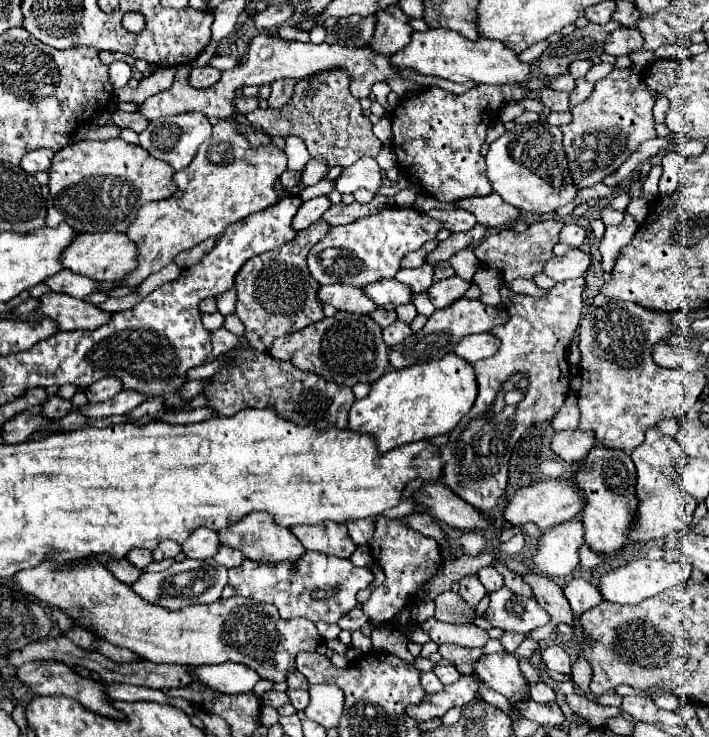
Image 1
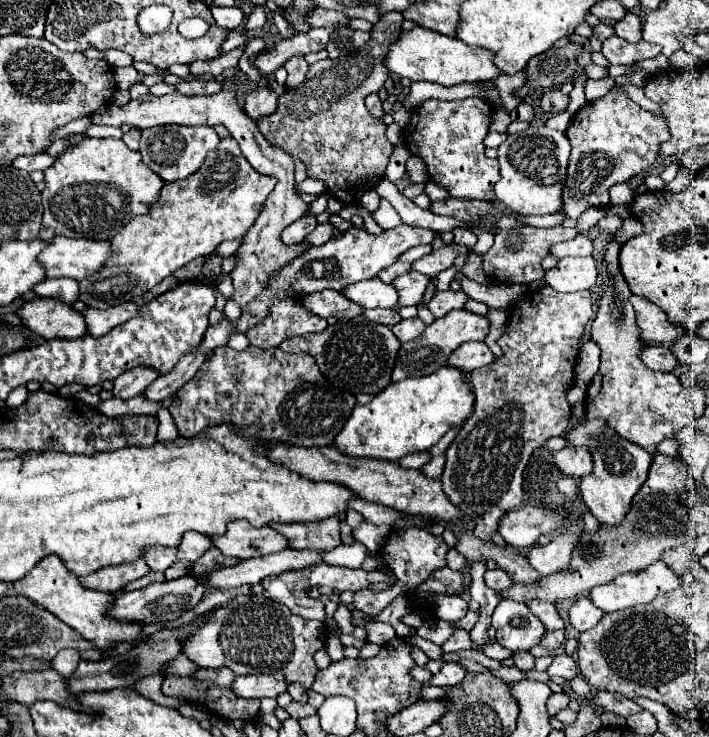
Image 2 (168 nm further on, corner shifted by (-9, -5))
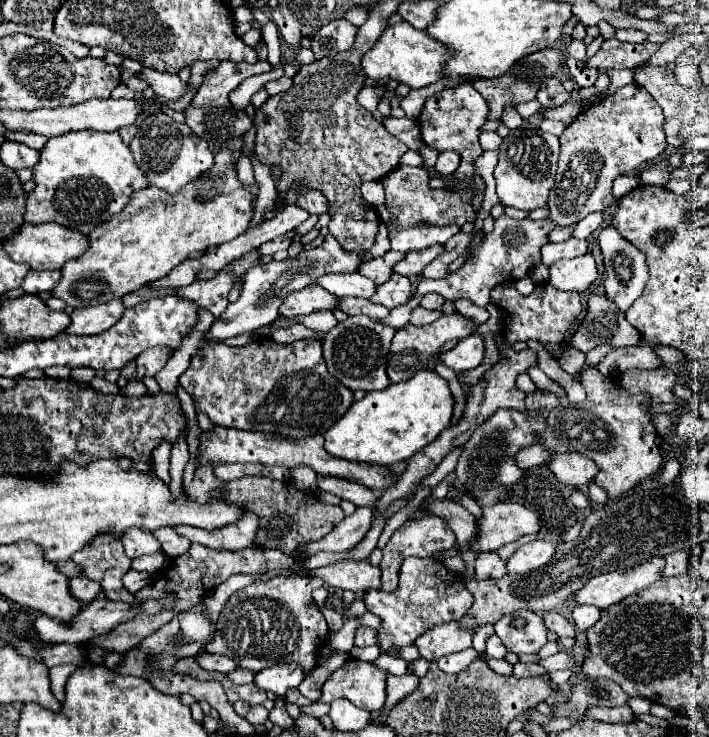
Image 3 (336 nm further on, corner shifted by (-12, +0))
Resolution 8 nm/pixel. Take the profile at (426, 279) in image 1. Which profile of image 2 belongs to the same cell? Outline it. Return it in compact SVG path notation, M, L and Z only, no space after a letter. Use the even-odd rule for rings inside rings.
M409 272L399 276L393 286L399 290L399 304L397 306L411 306L423 298L423 292L429 284L429 276L421 272Z

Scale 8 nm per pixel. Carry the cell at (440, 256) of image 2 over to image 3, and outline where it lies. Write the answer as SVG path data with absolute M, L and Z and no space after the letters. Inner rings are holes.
M430 245L426 249L418 249L418 251L410 251L406 253L406 257L396 263L392 267L394 273L402 275L402 277L418 277L422 273L422 269L432 261L436 259L436 255L440 255L442 251L442 245Z

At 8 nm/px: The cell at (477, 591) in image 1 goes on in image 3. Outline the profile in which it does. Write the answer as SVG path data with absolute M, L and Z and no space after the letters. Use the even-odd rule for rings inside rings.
M456 621L456 623L446 623L440 627L434 627L432 631L426 631L414 641L414 645L418 647L422 659L436 661L454 651L472 647L472 635L474 635L472 631L462 629Z

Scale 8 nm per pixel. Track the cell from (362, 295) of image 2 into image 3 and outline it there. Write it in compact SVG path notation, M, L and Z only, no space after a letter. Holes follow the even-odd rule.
M330 273L316 279L316 285L324 287L328 293L336 297L364 297L370 299L372 291L376 291L376 285L360 275L360 273Z

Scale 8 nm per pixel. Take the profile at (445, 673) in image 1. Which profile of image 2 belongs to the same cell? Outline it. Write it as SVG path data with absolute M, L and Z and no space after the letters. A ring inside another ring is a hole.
M445 662L441 672L437 672L433 678L431 678L431 684L433 686L457 686L463 682L463 676L465 676L465 670L455 664L455 662Z

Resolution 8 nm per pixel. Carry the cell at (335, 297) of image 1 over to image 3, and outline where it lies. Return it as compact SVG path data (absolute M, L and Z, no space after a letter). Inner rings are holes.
M308 285L300 291L292 291L290 295L286 295L278 311L286 319L294 319L294 317L308 315L308 313L322 311L322 309L334 311L336 303L338 303L338 299L334 295L328 295L328 291L324 291L322 287Z

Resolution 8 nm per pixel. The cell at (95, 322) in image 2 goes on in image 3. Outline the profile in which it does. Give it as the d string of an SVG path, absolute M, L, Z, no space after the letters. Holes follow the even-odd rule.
M112 299L110 303L104 305L96 305L96 307L86 307L80 311L74 311L70 315L72 323L68 325L68 329L64 333L68 335L98 335L108 331L114 323L120 321L120 317L124 315L124 305L118 299Z

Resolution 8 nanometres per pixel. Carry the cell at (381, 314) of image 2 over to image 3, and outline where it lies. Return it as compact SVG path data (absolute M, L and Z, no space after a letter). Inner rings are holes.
M344 297L338 307L340 311L344 311L346 315L366 315L366 313L376 313L378 319L386 317L390 311L386 307L380 307L380 305L374 305L366 299L358 299L358 297Z

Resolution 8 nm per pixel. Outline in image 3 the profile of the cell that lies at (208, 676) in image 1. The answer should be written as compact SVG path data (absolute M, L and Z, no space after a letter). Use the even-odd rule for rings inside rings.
M286 663L286 665L268 667L256 673L254 683L264 691L272 691L278 697L284 697L284 693L292 687L298 687L304 677L306 677L306 671L298 663Z

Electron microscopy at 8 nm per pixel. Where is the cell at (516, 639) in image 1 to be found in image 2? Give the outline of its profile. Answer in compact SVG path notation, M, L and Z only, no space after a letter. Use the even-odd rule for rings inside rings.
M519 650L519 652L513 652L513 660L515 660L515 666L519 670L531 670L533 668L533 656L527 652L527 650Z

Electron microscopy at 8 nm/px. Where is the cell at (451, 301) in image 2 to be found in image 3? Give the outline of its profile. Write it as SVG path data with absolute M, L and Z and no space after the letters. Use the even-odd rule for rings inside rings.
M426 293L422 299L420 299L420 307L424 307L424 309L442 309L442 305L444 305L444 297L440 297L440 295L436 295L436 293Z

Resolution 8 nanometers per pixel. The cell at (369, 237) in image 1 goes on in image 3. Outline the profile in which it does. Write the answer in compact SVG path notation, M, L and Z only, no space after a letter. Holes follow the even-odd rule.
M328 235L322 245L314 247L310 251L302 251L296 259L288 257L282 261L270 261L268 265L256 265L256 267L248 269L248 273L244 275L244 289L242 289L240 299L236 303L230 303L228 309L224 311L224 315L214 321L212 329L206 335L206 341L210 341L210 339L224 341L224 339L240 335L240 333L254 333L258 327L274 323L280 317L278 307L280 307L280 301L284 299L284 295L288 295L290 291L296 291L296 289L304 289L306 285L312 285L316 277L326 275L326 273L354 273L354 271L358 271L360 257L362 257L360 253L340 249L336 245L336 239L332 235Z

